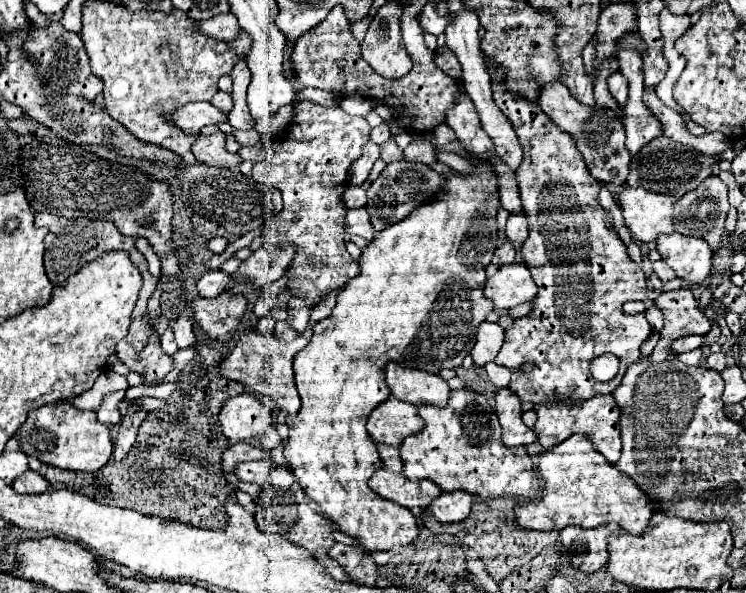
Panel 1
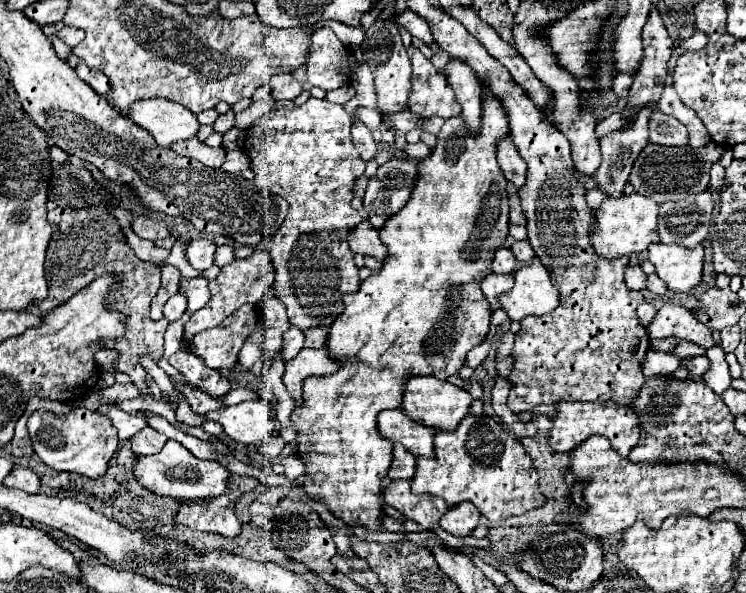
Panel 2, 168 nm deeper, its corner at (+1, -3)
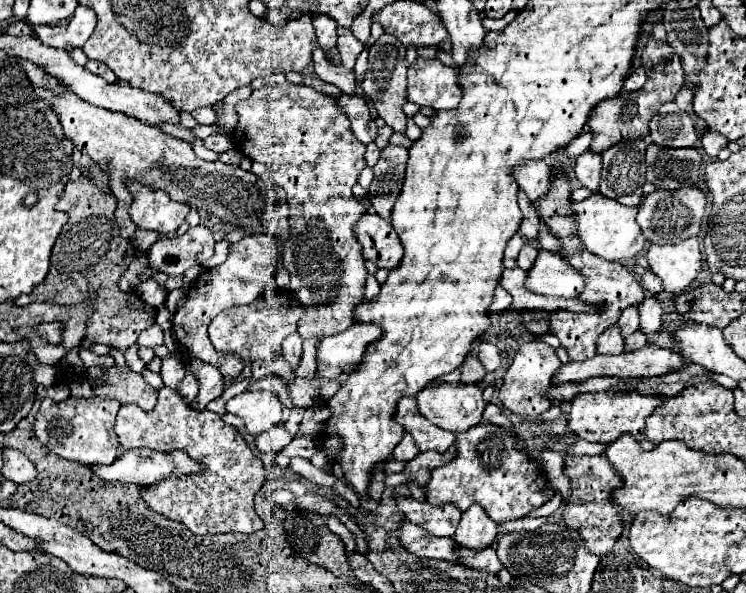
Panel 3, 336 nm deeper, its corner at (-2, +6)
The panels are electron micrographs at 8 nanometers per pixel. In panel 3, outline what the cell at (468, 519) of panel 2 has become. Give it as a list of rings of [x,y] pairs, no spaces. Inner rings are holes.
[[[473,503],[467,511],[463,511],[453,539],[461,547],[483,549],[495,541],[495,535],[497,535],[497,523],[491,523],[483,507]]]

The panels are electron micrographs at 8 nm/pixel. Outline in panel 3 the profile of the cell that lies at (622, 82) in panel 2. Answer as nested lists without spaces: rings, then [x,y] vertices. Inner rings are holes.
[[[637,67],[627,79],[625,79],[625,91],[637,91],[645,85],[645,79],[647,79],[647,73],[643,67]]]

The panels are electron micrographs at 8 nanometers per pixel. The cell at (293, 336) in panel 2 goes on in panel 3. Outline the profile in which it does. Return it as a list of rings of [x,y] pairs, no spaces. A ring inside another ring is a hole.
[[[289,335],[285,341],[283,341],[283,355],[285,355],[285,359],[289,361],[289,365],[293,367],[293,369],[297,369],[297,365],[299,365],[299,359],[301,359],[301,343],[303,343],[303,339],[301,339],[301,335]]]

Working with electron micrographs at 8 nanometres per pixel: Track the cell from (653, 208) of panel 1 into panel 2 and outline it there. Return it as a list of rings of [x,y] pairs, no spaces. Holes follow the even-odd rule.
[[[632,194],[632,196],[624,196],[620,200],[606,198],[602,202],[602,206],[596,210],[594,218],[596,218],[596,222],[590,228],[590,240],[592,240],[594,252],[606,260],[616,260],[620,256],[640,254],[652,242],[656,242],[658,204],[654,200],[648,200],[646,196]]]

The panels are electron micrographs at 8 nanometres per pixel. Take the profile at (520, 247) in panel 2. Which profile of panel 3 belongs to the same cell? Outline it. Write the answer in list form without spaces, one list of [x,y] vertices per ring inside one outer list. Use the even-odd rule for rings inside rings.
[[[523,245],[523,249],[521,249],[521,253],[519,253],[519,261],[517,261],[517,265],[521,267],[521,269],[525,269],[525,271],[529,271],[531,269],[531,265],[535,263],[535,259],[537,259],[537,249],[533,247],[533,245]]]

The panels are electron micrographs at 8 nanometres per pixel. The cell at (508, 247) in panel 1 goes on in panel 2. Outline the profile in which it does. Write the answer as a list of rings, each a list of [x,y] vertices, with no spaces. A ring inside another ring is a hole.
[[[500,248],[500,250],[496,252],[496,256],[494,256],[492,266],[494,266],[494,272],[512,274],[512,272],[516,270],[518,262],[516,262],[516,258],[514,258],[514,254],[512,254],[510,248]]]

